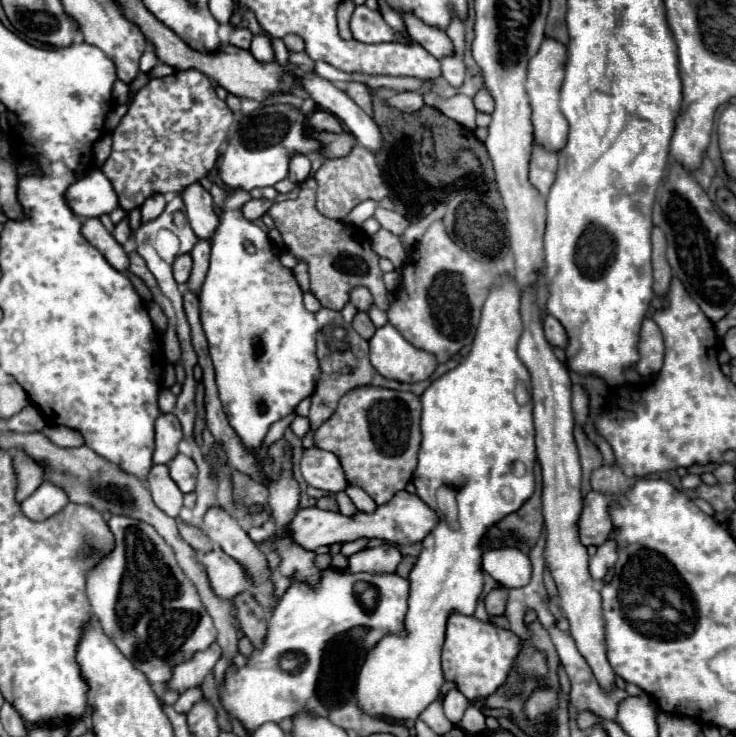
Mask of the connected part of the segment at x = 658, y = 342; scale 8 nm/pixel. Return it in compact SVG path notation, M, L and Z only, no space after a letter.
M646 318L642 324L638 350L640 350L640 362L636 364L636 372L640 376L650 376L660 372L664 360L664 340L658 324L650 318Z

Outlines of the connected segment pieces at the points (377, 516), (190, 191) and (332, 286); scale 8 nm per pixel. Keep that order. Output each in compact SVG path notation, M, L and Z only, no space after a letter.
M398 492L392 502L378 506L376 512L364 514L358 512L354 518L342 516L340 512L328 512L320 508L302 508L296 512L296 516L290 520L286 532L292 536L294 544L302 546L304 550L316 550L320 546L332 546L332 544L344 544L358 538L380 538L388 544L398 546L412 546L416 542L422 542L438 524L438 514L424 504L416 494Z
M198 182L190 184L182 192L184 204L186 204L186 216L200 240L212 240L214 232L220 224L220 218L214 212L214 202L210 192L206 192Z
M308 178L300 184L300 194L296 200L274 202L268 214L276 222L276 230L282 234L286 248L298 258L308 262L310 272L310 290L320 300L324 308L342 310L348 300L350 292L358 286L364 286L374 296L374 304L380 308L388 308L386 288L382 280L382 270L378 266L378 254L372 250L368 236L364 230L348 226L338 220L330 220L316 210L316 188L314 178Z

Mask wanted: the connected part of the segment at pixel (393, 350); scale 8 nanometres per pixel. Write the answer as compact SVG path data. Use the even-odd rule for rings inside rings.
M392 324L376 330L370 338L370 362L390 380L420 382L434 374L436 356L412 346Z

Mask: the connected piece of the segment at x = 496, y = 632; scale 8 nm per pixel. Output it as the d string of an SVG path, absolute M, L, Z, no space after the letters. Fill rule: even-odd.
M452 612L446 624L446 642L442 648L444 680L454 682L468 700L486 698L506 682L520 648L522 638L512 630L500 628L492 622L482 622L474 616Z

